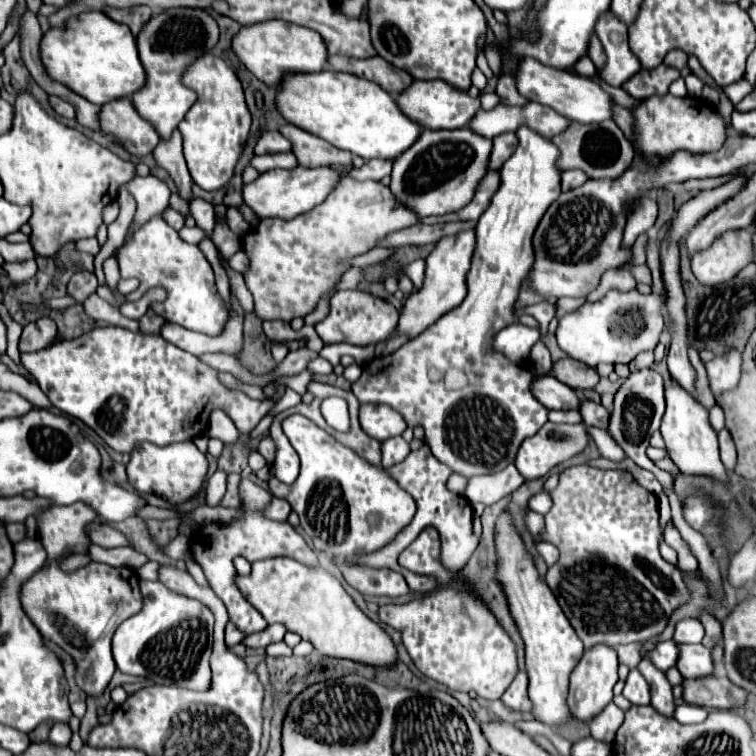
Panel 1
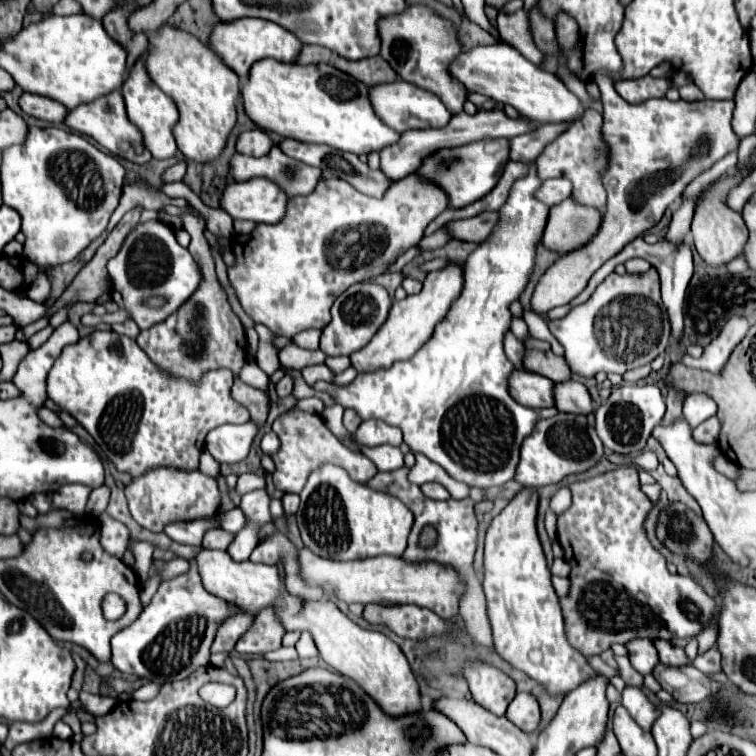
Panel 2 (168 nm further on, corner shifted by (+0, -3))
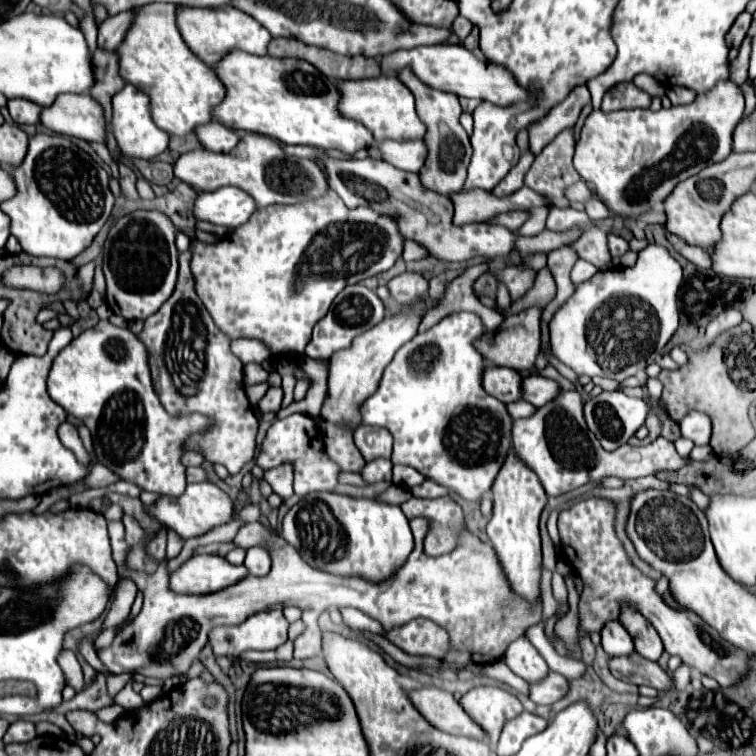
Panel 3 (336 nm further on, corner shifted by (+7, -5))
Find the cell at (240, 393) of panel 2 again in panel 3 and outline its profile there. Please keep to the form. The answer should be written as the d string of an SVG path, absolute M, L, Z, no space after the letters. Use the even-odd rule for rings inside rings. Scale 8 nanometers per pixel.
M192 249L180 253L180 275L176 291L152 317L144 321L144 329L138 339L148 351L154 391L160 397L164 409L172 415L196 411L216 419L212 431L192 437L188 451L202 449L208 461L220 463L230 471L230 475L236 475L246 463L254 459L258 421L244 393L244 365L230 351L232 339L216 329L216 323L200 301L194 289L190 261Z

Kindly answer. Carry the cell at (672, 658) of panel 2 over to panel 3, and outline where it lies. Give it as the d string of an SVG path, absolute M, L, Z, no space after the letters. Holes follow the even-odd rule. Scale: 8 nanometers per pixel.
M626 613L624 617L620 617L620 623L632 635L636 653L646 657L648 661L660 659L660 655L664 651L662 641L660 641L658 633L652 629L652 625L648 625L648 621L644 621L644 617L640 617L638 613Z

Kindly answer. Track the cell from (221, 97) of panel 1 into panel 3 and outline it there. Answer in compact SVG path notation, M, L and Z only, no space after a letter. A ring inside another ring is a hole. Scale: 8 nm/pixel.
M152 3L140 7L140 17L136 17L136 25L128 31L118 53L124 81L150 95L154 123L168 135L186 137L188 133L194 133L198 125L212 121L214 107L226 97L226 87L216 71L200 61L182 39L176 25L176 9L178 5L174 3Z

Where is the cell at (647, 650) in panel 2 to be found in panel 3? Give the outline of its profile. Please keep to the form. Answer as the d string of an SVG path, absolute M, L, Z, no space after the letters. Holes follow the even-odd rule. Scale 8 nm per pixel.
M620 623L606 625L600 635L602 647L610 657L628 657L634 653L634 641Z

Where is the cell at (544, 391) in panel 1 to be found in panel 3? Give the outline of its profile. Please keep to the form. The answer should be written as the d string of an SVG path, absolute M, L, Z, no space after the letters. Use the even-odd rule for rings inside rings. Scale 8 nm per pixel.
M488 365L488 369L484 369L484 389L488 389L492 397L504 403L514 403L524 399L522 375L512 369Z

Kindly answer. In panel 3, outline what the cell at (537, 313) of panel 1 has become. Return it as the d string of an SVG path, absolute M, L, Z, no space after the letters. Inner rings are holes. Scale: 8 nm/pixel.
M610 233L610 235L608 235L608 247L610 247L612 259L620 259L624 253L628 253L628 251L630 251L628 241L624 241L622 237L618 237L618 235L614 235L614 233Z

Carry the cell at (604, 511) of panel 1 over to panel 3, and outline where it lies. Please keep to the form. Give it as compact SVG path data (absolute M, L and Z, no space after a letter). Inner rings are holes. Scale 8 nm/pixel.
M590 497L590 499L578 501L570 509L560 511L560 517L558 517L562 559L566 555L566 561L570 563L574 573L582 579L582 593L580 593L580 603L578 603L578 625L580 625L580 629L584 629L584 633L588 633L588 635L590 633L600 633L608 621L618 621L620 619L620 613L622 613L624 605L630 605L654 625L654 629L658 631L658 635L664 643L664 649L670 655L682 657L684 663L688 663L690 667L698 669L700 673L704 673L708 677L714 677L722 687L734 685L742 677L742 673L746 671L748 657L744 657L744 653L740 653L740 649L732 649L732 645L728 645L724 639L720 639L716 629L712 629L706 621L702 621L702 617L696 615L694 611L672 609L670 605L666 605L662 595L656 593L656 581L652 577L644 575L640 569L636 569L632 565L628 553L624 551L622 541L616 535L614 521L616 521L616 503L610 501L610 499L604 499L604 497Z

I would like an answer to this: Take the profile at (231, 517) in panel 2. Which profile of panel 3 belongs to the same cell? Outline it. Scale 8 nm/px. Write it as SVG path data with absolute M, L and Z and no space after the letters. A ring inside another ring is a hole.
M272 609L260 611L240 625L212 629L210 645L214 649L214 655L218 657L222 655L238 657L250 649L258 651L276 649L286 641L286 633L288 621L282 615L282 609Z

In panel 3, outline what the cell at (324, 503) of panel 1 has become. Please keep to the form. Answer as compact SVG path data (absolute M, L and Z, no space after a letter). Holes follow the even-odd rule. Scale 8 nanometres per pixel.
M328 491L302 497L284 517L282 537L294 545L312 567L336 575L360 575L370 581L390 577L414 549L408 519L398 505Z

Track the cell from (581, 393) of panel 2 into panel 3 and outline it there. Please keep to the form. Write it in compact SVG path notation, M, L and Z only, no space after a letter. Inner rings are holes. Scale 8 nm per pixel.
M530 375L524 377L524 401L544 407L546 403L554 401L560 395L560 383L554 379L548 379L544 375Z

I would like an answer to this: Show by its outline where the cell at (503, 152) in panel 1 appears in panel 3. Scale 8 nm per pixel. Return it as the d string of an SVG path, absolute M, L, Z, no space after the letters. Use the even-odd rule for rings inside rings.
M586 85L574 87L570 91L570 95L562 103L554 105L542 119L534 121L528 127L528 133L530 133L530 153L538 155L560 131L564 131L568 127L574 127L578 117L580 117L582 107L588 101L590 101L588 87Z

